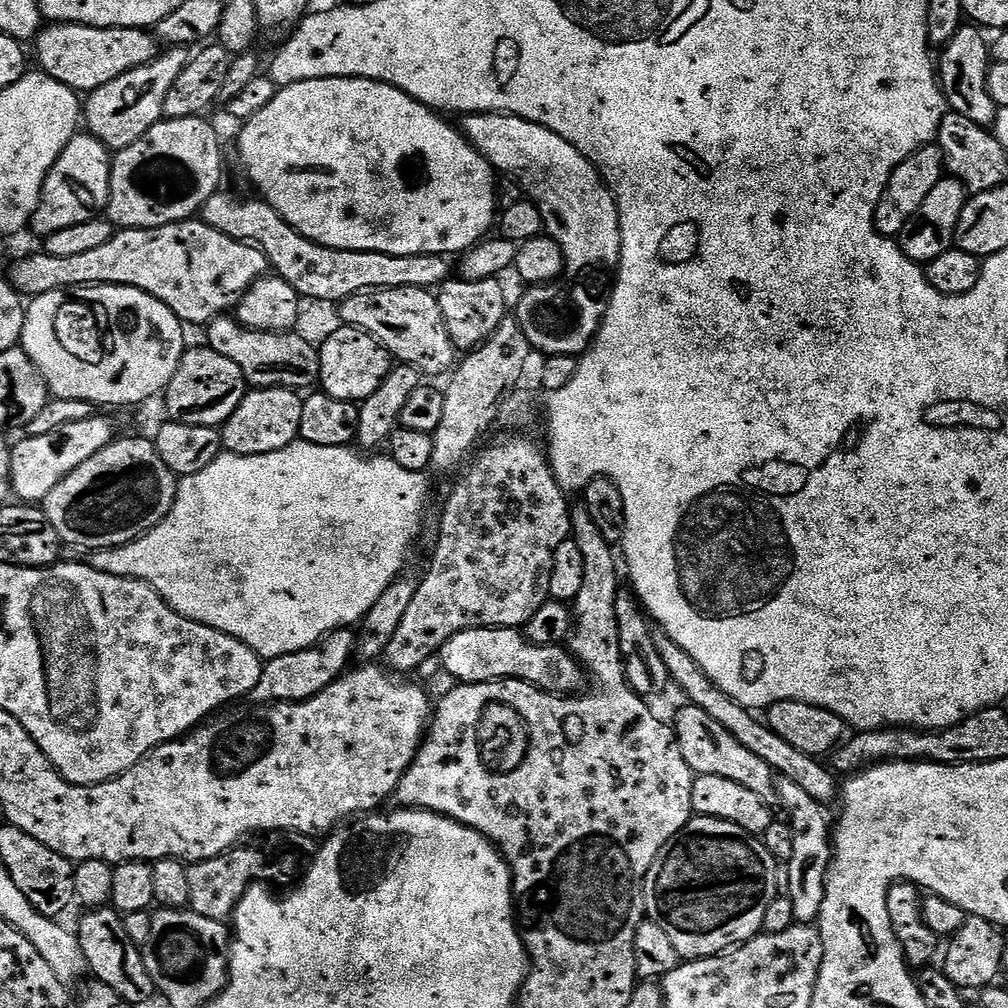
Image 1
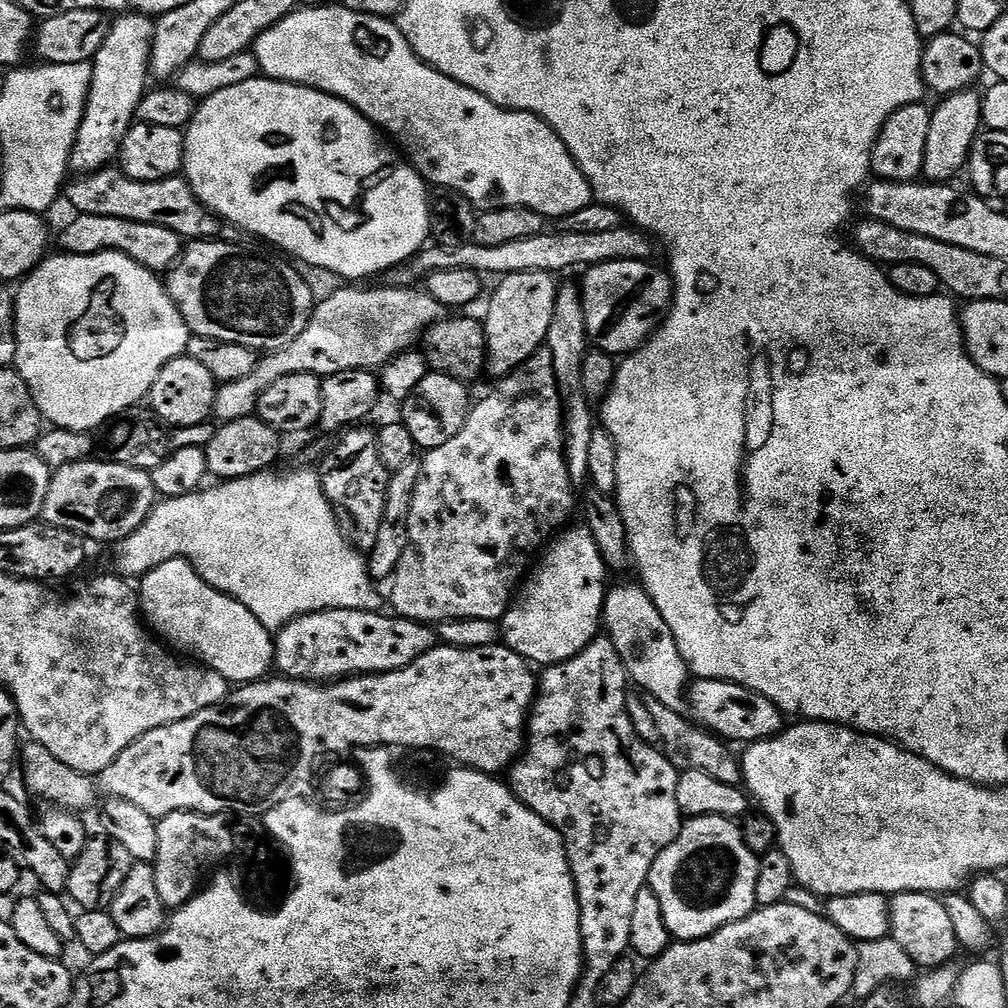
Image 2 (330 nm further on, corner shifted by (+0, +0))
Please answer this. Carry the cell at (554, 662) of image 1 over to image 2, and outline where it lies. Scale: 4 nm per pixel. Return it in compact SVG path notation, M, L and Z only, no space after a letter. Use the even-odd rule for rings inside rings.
M335 608L311 612L290 621L274 636L274 668L281 677L309 682L335 682L350 676L375 676L378 672L393 672L410 666L422 654L437 647L438 636L427 624L405 620L395 614L379 616L379 611L362 608Z

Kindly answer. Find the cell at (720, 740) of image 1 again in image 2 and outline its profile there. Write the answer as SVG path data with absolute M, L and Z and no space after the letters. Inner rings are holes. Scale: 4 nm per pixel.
M646 699L646 710L650 710L650 718L654 718L654 726L658 726L659 747L672 765L678 770L702 770L702 774L710 774L710 778L718 778L718 782L739 785L742 780L742 764L731 752L729 745L720 737L712 735L707 728L701 728L685 713L670 710L670 706L662 706L662 702Z

